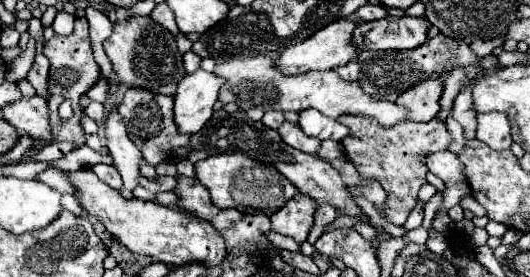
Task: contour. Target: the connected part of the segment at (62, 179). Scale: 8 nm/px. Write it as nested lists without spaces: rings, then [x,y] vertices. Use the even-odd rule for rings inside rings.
[[[49,167],[45,173],[41,173],[37,177],[37,181],[43,181],[43,183],[47,183],[49,187],[53,187],[57,191],[65,191],[65,193],[71,193],[71,195],[75,193],[75,189],[69,181],[69,173],[63,171],[63,169],[57,169],[57,167]]]

